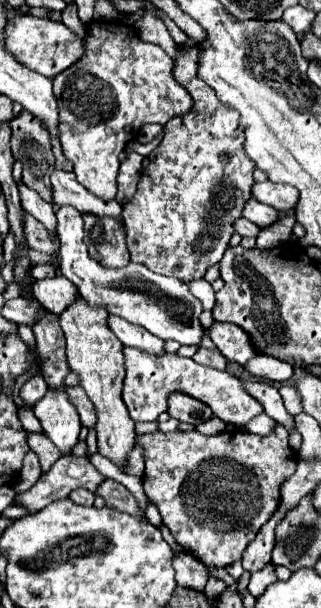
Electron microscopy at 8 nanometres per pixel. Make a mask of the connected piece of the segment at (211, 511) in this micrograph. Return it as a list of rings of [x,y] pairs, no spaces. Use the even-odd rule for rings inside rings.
[[[276,424],[276,432],[256,436],[238,430],[226,430],[216,436],[204,436],[200,432],[154,432],[136,436],[136,444],[144,450],[144,492],[148,500],[158,508],[164,526],[172,532],[176,542],[204,560],[206,566],[226,568],[240,560],[244,548],[254,540],[256,532],[272,518],[280,504],[280,486],[296,470],[296,454],[288,446],[288,432],[282,424]]]

